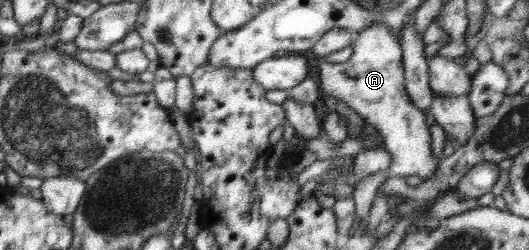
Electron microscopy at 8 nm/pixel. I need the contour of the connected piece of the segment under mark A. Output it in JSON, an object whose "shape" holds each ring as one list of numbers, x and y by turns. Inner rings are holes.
{"shape":[[374,24,358,34,354,50,355,52,352,54,352,57,343,63,332,63,328,59,320,58,319,77,322,92,328,94,330,98,346,102,346,106,350,106,352,110,355,110,365,119,365,124,368,124,373,130,378,130,378,134,384,140,384,149,392,156,392,163,390,163,390,166,385,171,368,175,355,185,353,200,355,202,356,220,360,226,368,217,372,200,374,200,378,190,385,184,388,178,418,176,418,178,422,179,422,183,424,183,425,180,430,180,436,174,441,161,432,155,429,111,418,109,418,107,412,105,412,99,408,95,408,91,406,91,404,63,402,62,403,51,400,44,396,41,394,32,388,30,382,24]]}

